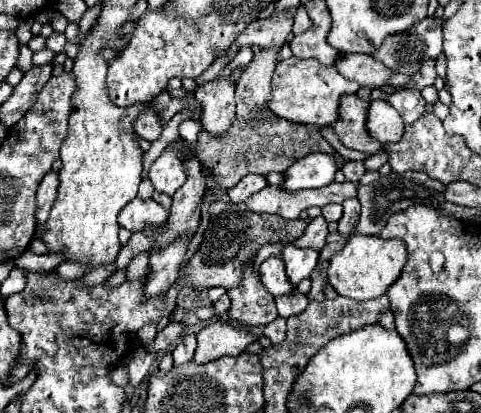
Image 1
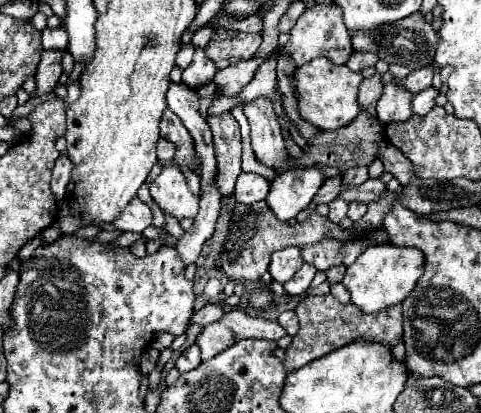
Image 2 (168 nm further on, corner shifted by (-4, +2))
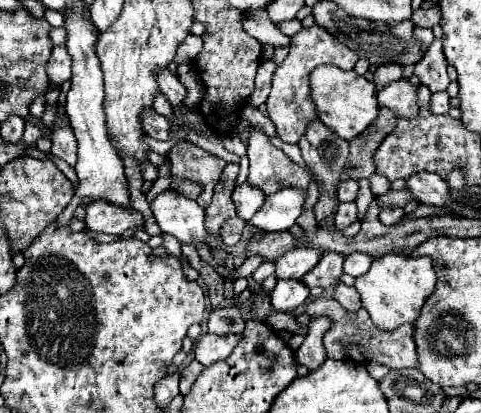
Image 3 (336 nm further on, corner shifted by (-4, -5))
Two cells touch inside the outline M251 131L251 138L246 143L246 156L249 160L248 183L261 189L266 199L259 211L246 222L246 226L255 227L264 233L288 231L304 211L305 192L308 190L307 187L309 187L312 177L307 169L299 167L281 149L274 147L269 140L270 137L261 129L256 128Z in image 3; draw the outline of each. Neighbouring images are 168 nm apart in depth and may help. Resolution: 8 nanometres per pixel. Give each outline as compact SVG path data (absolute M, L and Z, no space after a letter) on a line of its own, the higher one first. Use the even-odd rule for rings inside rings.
M261 129L251 131L251 138L246 143L249 185L261 189L263 196L272 195L286 187L306 192L312 179L309 171L299 167L281 149L274 147L270 137Z
M286 187L266 196L263 206L246 222L246 226L264 233L288 231L304 211L305 195L304 191Z

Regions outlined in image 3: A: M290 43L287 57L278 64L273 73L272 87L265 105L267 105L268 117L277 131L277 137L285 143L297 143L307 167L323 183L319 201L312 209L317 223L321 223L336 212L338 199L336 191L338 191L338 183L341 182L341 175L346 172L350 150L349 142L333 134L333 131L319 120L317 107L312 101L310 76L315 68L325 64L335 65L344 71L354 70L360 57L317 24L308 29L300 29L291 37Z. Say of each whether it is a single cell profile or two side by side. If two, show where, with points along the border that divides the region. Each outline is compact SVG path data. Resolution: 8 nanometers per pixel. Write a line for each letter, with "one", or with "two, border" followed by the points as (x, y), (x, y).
A: two, border (317, 118), (305, 128), (298, 144)

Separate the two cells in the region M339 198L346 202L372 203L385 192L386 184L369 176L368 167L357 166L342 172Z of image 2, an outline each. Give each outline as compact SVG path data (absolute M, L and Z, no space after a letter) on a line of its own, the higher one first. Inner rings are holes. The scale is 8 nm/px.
M357 166L342 172L342 183L349 184L350 186L360 186L369 177L368 167Z
M369 177L360 186L350 186L349 184L341 183L341 192L339 192L339 198L346 200L346 202L361 202L372 203L374 200L378 200L379 196L385 192L386 184L383 184L378 178Z

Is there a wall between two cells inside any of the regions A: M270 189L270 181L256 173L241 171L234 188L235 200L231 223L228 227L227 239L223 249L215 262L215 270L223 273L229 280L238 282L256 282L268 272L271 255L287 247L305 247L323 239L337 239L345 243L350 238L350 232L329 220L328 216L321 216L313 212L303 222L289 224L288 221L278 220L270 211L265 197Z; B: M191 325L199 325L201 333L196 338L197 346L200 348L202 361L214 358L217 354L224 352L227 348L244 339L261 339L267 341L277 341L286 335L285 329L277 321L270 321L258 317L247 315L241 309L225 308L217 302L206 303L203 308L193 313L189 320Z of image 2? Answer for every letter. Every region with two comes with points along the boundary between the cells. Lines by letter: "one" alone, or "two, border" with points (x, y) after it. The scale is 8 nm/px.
A: two, border (264, 200), (258, 200), (253, 203), (237, 203)
B: two, border (227, 309), (219, 319), (202, 327)

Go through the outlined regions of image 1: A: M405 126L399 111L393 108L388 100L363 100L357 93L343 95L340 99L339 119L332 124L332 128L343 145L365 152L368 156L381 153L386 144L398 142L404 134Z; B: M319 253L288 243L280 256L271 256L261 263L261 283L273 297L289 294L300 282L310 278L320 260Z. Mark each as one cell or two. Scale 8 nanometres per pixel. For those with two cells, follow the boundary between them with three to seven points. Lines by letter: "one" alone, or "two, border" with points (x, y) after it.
A: two, border (370, 101), (366, 114), (366, 130), (384, 144)
B: two, border (280, 255), (284, 261), (286, 277), (295, 287)

